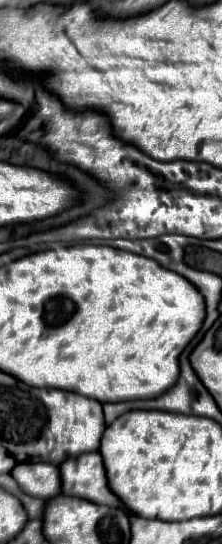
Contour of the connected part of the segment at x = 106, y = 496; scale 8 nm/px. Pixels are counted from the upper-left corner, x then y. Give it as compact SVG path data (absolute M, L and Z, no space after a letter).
M97 451L65 459L65 463L59 465L59 471L61 471L61 491L65 495L77 495L93 503L125 509L107 487L103 459Z

